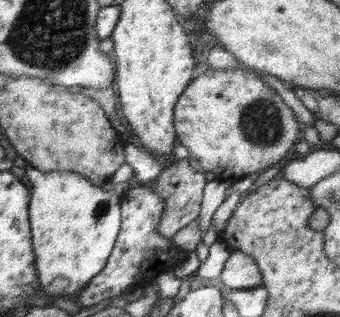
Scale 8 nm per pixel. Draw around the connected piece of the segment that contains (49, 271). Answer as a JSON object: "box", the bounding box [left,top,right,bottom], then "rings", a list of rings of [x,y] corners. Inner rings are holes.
{"box":[25,166,120,297],"rings":[[[28,166],[25,174],[32,182],[31,235],[41,294],[58,297],[84,289],[102,271],[115,246],[120,199],[76,172],[43,172]]]}

